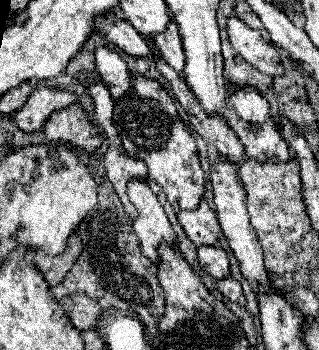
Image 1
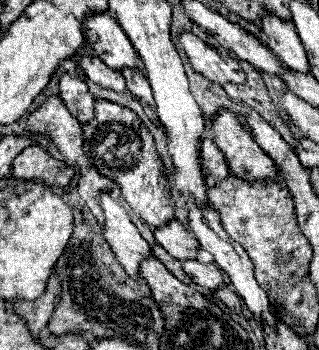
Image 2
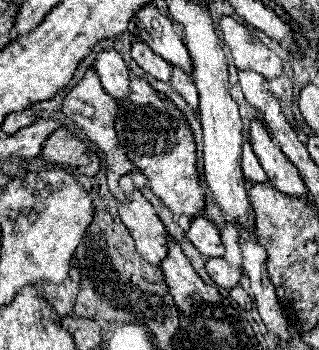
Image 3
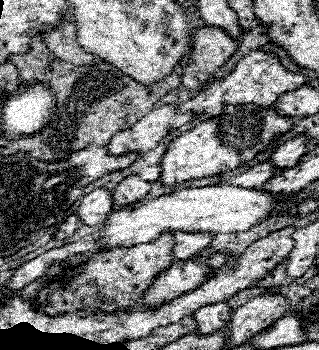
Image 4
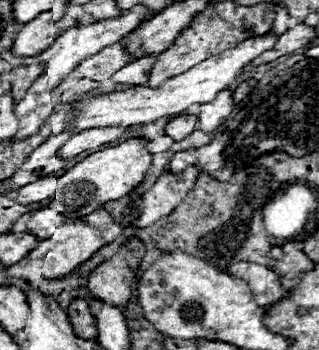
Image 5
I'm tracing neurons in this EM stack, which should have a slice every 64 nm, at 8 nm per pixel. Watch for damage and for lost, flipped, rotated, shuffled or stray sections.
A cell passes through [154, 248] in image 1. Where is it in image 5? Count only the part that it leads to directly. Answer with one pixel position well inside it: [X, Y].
[157, 200]

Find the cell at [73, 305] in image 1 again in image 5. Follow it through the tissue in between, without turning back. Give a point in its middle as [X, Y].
[289, 266]

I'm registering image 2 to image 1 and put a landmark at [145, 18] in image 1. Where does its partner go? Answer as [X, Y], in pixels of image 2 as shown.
[106, 47]

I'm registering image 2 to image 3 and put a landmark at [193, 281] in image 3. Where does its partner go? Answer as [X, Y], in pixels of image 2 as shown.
[170, 283]

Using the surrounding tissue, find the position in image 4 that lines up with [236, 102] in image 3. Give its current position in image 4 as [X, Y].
[259, 228]

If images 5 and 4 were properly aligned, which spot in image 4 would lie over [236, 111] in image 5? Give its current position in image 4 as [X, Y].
[76, 202]

